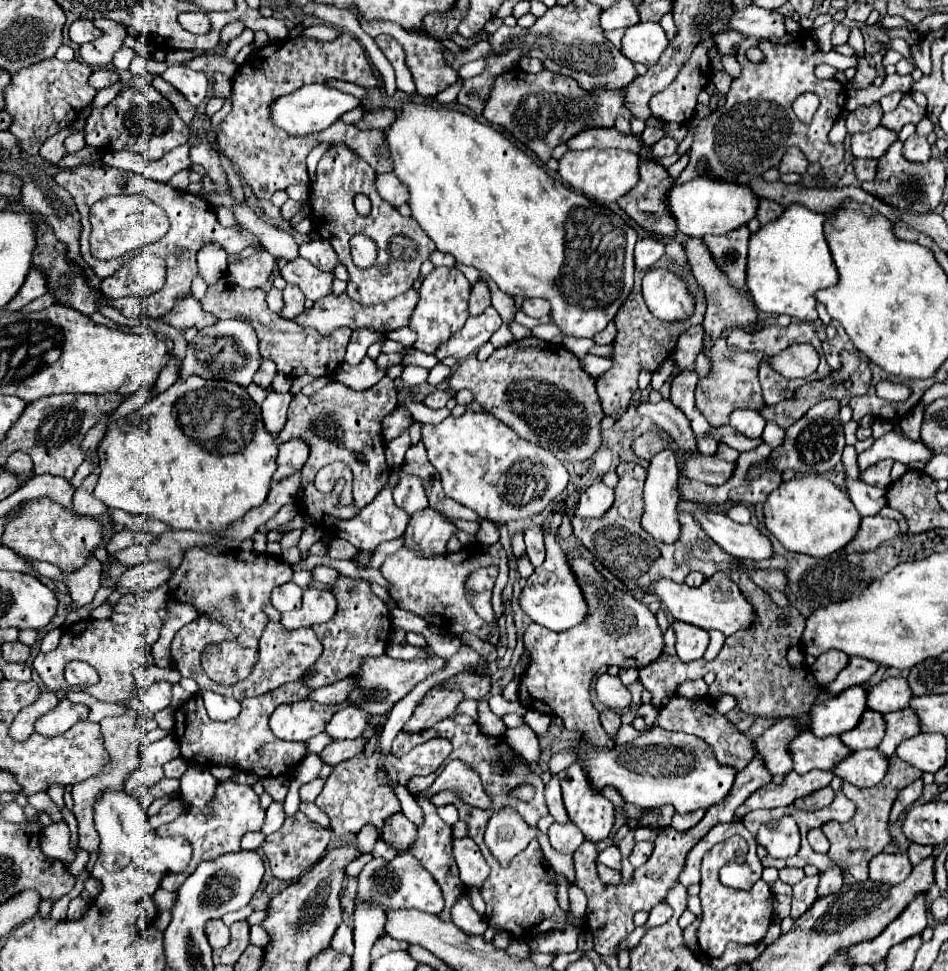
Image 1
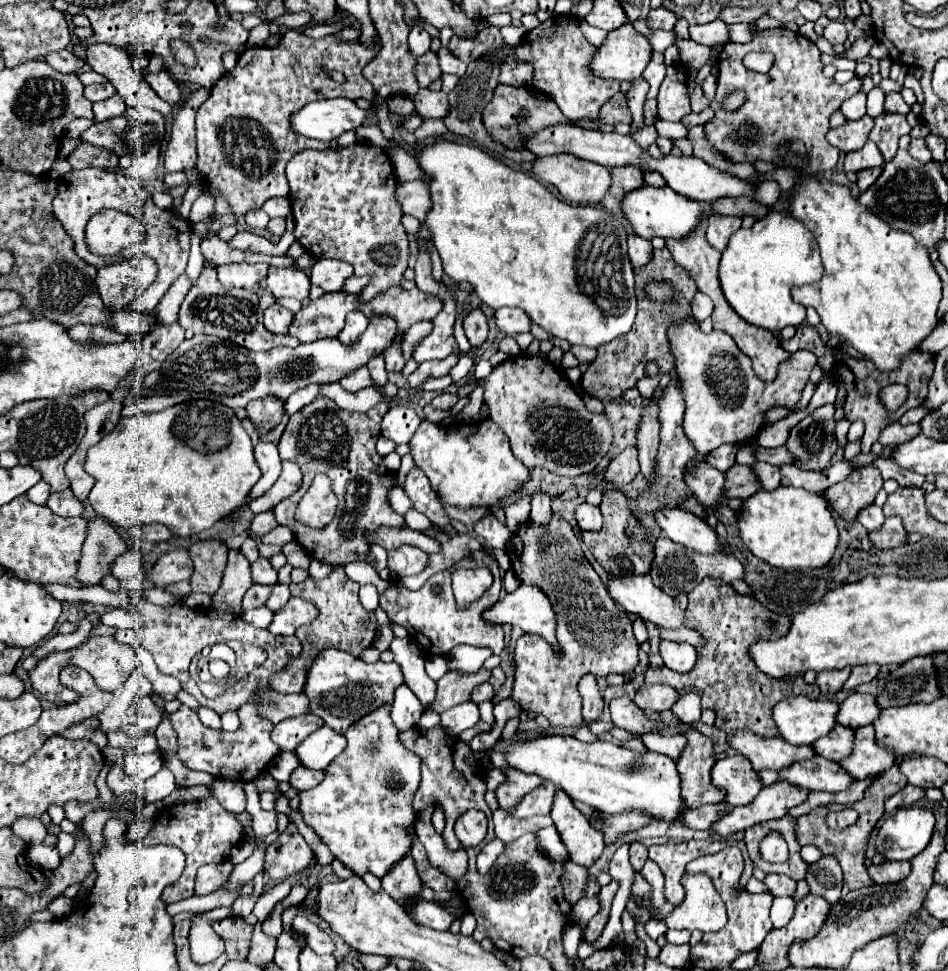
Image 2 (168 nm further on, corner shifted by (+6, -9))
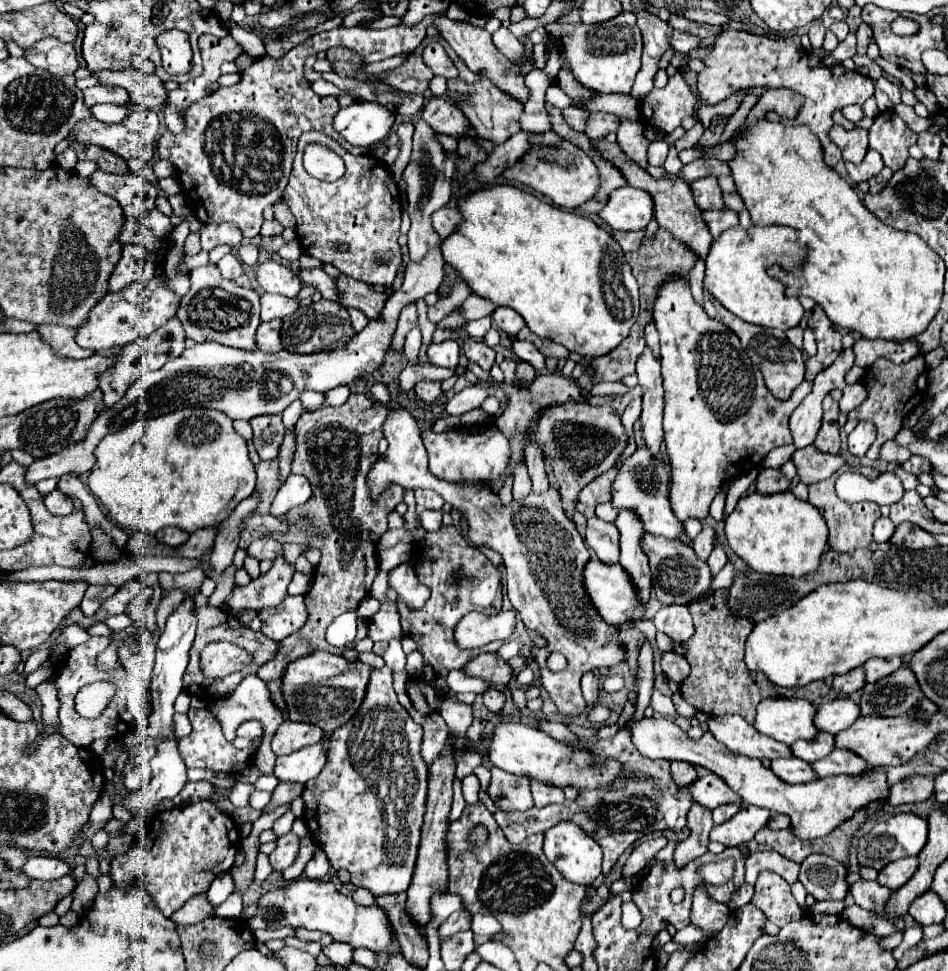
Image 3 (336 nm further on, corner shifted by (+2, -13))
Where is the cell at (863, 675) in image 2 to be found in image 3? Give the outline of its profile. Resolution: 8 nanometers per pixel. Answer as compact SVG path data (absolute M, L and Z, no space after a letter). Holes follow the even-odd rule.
M872 658L864 664L866 672L866 682L878 682L880 678L890 676L898 666L902 664L902 658L892 658L892 660L882 660L882 658Z

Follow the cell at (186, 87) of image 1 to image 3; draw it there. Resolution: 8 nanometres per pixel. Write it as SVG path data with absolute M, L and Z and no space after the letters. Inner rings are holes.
M134 68L126 70L114 70L114 72L96 72L94 74L102 84L108 86L122 86L130 94L130 102L144 106L144 108L160 108L166 102L168 90L164 88L164 82L156 74L144 74Z

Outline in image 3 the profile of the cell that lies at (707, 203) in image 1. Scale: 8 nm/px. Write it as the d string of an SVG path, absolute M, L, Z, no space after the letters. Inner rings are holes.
M622 186L610 194L600 218L612 230L646 230L654 220L654 198L646 190Z

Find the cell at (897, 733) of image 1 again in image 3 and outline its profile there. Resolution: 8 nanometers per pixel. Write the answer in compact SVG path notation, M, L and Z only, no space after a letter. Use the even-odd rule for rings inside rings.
M834 750L828 758L822 758L820 762L814 762L812 768L816 768L816 774L824 776L860 776L864 770L870 768L870 764L858 756L852 750Z

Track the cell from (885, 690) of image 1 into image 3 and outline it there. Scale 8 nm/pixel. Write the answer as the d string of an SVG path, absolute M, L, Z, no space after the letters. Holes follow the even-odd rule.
M836 698L832 702L824 702L816 712L816 726L822 732L838 734L850 728L860 718L860 706L850 698Z

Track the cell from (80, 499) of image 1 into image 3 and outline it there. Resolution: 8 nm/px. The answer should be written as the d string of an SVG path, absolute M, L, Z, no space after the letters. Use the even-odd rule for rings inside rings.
M54 490L52 494L44 496L44 504L46 504L46 508L52 514L58 514L58 516L66 516L66 514L70 514L74 510L72 498L68 498L66 494L62 494L60 490Z

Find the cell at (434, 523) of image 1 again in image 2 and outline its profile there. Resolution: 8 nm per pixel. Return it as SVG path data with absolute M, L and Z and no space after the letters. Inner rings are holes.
M400 546L398 550L388 552L388 566L392 570L410 570L410 575L424 570L428 554L416 546Z

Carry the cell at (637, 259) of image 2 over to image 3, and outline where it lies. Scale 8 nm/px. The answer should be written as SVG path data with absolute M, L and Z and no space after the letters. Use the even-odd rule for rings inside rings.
M614 232L614 238L620 242L624 252L634 252L640 248L644 232Z

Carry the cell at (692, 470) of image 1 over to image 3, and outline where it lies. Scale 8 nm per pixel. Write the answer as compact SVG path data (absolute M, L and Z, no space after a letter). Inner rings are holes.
M760 470L756 478L756 492L758 494L776 494L790 488L790 482L782 478L780 470Z

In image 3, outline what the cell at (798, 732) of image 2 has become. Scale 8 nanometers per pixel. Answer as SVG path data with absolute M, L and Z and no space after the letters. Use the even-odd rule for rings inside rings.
M766 698L756 708L754 728L774 740L792 746L796 740L812 740L820 732L814 724L816 706L804 698Z

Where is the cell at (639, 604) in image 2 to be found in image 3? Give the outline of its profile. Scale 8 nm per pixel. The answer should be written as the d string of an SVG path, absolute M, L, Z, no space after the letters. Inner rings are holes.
M592 556L592 562L588 562L588 570L584 576L584 586L592 598L592 604L596 604L596 610L600 610L600 616L608 624L624 624L644 618L646 604L638 600L638 590L630 578L630 574L620 564L604 564L596 556Z

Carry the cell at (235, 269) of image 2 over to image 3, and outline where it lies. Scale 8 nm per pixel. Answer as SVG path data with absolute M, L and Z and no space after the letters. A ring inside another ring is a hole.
M226 254L226 256L217 263L217 267L222 276L227 280L232 280L232 282L240 280L240 278L246 274L242 260L240 260L238 256L234 256L234 254Z

